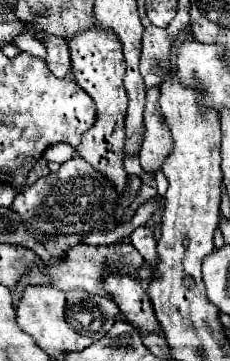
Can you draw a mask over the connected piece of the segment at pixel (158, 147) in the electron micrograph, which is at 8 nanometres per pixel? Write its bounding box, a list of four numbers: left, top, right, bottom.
[140,87,172,171]

